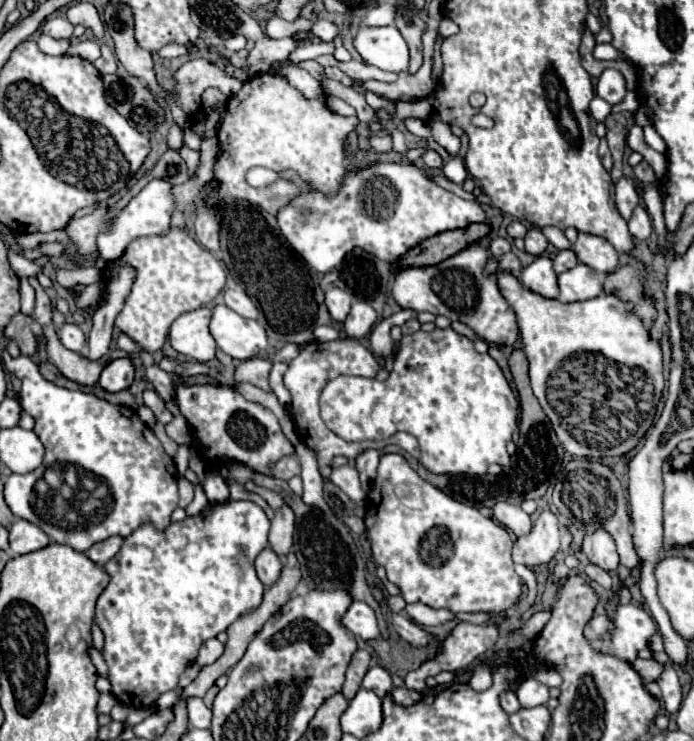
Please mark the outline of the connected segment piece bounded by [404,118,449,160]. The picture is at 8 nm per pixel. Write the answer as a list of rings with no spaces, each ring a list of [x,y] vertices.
[[[407,118],[404,123],[412,134],[424,138],[428,147],[436,150],[444,160],[449,157],[448,152],[433,140],[430,125],[415,118]]]

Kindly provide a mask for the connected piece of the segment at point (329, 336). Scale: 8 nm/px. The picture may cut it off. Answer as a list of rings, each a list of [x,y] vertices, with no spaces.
[[[318,326],[314,330],[314,338],[318,342],[326,342],[326,340],[336,340],[338,338],[338,330],[334,326]]]

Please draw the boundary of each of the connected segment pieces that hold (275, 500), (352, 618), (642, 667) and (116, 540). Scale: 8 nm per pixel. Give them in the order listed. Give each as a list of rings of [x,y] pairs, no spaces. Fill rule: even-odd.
[[[248,482],[248,484],[246,484],[246,488],[248,488],[248,490],[252,490],[252,492],[256,492],[258,496],[262,496],[262,498],[270,504],[270,508],[274,508],[274,510],[278,510],[278,508],[284,504],[284,500],[282,500],[282,496],[280,496],[280,494],[272,492],[272,490],[268,490],[268,488],[256,486],[254,482]]]
[[[354,600],[350,604],[350,608],[346,610],[346,614],[342,618],[342,624],[354,636],[358,636],[362,640],[372,640],[372,638],[376,638],[380,634],[374,610],[366,602],[360,602],[360,600]]]
[[[636,658],[636,662],[632,662],[634,670],[642,676],[642,680],[648,684],[648,682],[654,682],[658,680],[658,676],[662,674],[664,666],[660,666],[660,662],[656,662],[654,658],[650,660],[642,660],[642,658]]]
[[[112,536],[112,538],[106,538],[104,542],[94,544],[94,546],[92,546],[92,548],[88,548],[84,554],[86,554],[94,564],[104,566],[110,558],[114,558],[114,556],[116,556],[116,552],[120,550],[122,542],[124,542],[124,540],[122,540],[120,536]]]

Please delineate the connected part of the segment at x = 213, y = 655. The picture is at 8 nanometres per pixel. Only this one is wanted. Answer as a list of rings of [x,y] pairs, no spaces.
[[[210,638],[210,640],[204,642],[204,646],[200,648],[200,654],[198,654],[198,658],[196,658],[196,664],[200,664],[200,666],[212,664],[212,662],[216,662],[216,660],[222,656],[222,652],[224,652],[224,644],[218,642],[216,638]]]

